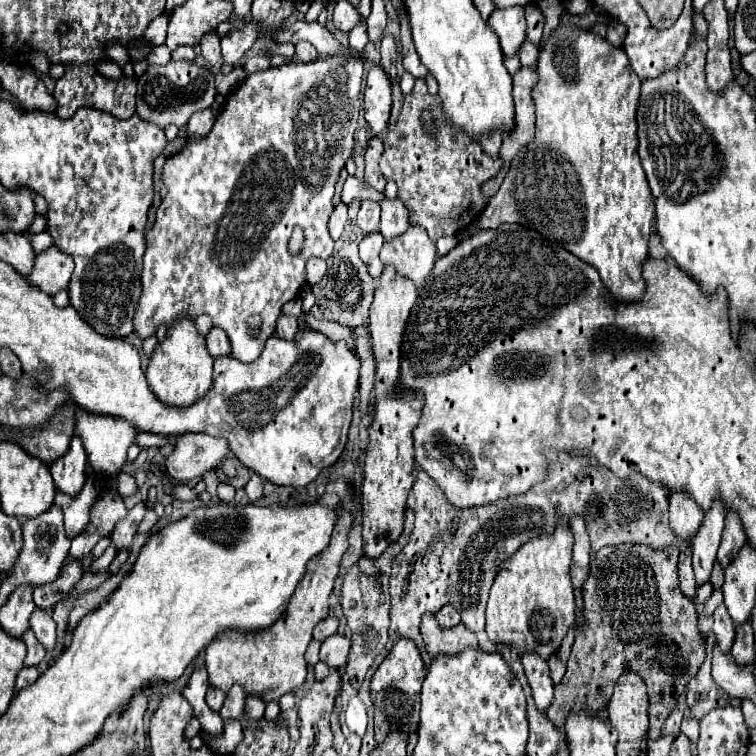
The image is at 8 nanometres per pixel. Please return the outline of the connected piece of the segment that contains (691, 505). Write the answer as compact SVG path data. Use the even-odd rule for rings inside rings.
M687 491L669 493L669 521L675 535L681 539L691 539L703 521L703 509L693 501Z

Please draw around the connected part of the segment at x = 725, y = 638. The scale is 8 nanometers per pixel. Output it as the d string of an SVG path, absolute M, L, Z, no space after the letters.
M719 605L713 613L713 633L717 637L717 645L721 647L721 651L729 651L733 645L733 637L735 637L735 625L727 613L725 605Z

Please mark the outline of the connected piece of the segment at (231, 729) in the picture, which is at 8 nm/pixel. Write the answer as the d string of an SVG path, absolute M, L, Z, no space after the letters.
M227 721L225 723L225 731L221 737L213 737L209 733L205 733L203 729L199 731L199 737L205 741L205 745L209 745L215 753L231 753L237 743L241 741L243 737L243 731L241 731L241 723L239 721Z

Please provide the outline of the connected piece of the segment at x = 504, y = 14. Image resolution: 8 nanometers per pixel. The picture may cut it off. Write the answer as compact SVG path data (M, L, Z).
M507 7L507 9L495 9L489 15L489 27L499 35L501 49L505 57L517 55L521 43L525 41L525 11L523 7Z

